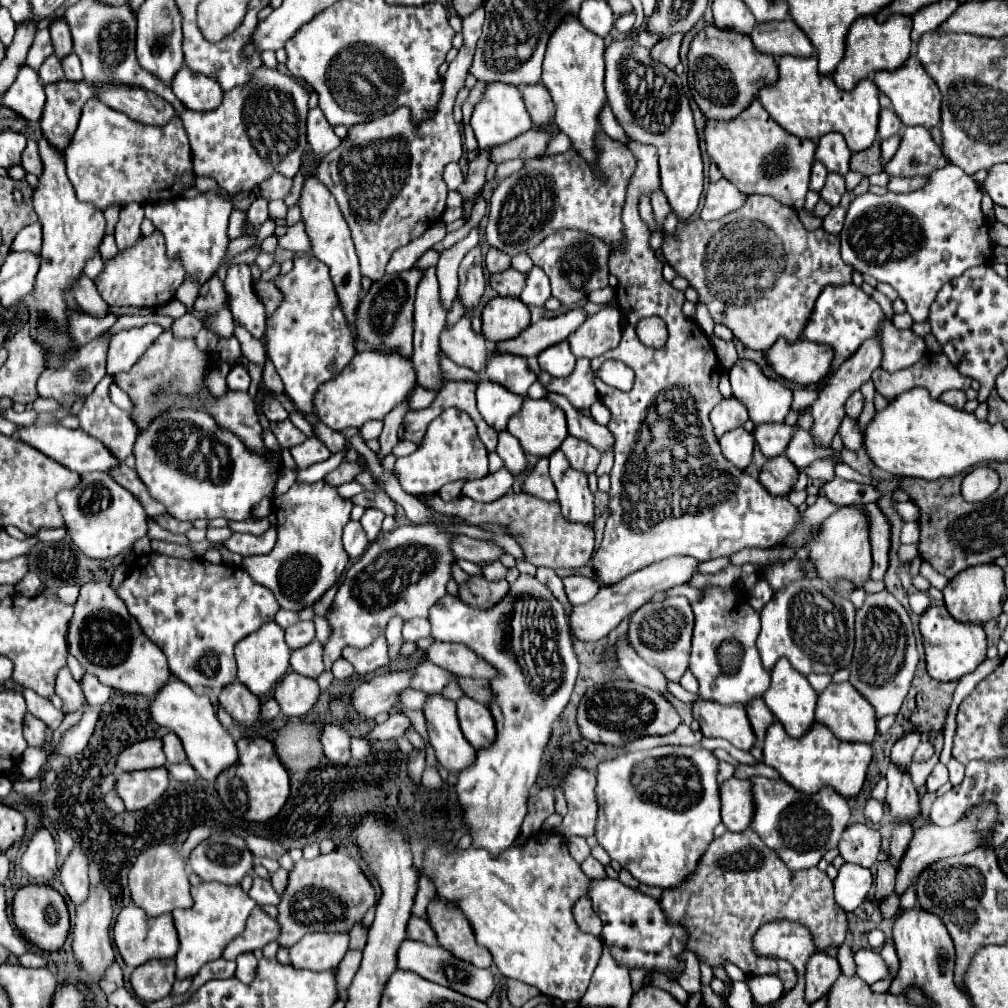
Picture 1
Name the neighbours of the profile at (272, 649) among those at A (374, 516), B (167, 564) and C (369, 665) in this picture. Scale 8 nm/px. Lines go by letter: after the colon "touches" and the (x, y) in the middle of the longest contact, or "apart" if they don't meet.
A: apart
B: touches (240, 640)
C: apart

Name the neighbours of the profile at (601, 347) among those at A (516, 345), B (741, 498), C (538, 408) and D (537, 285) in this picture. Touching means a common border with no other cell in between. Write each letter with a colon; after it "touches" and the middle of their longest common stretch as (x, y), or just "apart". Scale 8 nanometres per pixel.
A: touches (577, 327)
B: touches (612, 348)
C: apart
D: apart

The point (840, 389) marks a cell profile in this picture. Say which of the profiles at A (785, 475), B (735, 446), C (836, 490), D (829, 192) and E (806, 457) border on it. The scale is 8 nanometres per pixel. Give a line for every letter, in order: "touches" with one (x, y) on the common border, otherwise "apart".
A: apart
B: apart
C: apart
D: apart
E: touches (813, 443)

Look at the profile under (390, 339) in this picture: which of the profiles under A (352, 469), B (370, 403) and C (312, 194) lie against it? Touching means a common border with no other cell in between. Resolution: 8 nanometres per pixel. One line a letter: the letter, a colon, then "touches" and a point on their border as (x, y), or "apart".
A: apart
B: touches (385, 353)
C: touches (355, 312)

